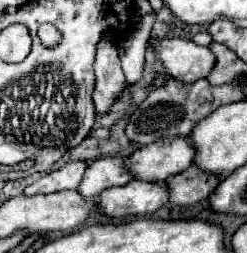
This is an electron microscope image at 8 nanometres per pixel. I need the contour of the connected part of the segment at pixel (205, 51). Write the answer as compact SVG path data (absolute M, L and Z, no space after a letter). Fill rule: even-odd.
M165 38L153 44L155 58L163 64L163 70L181 82L195 82L207 78L215 58L207 46L197 46L185 38Z

